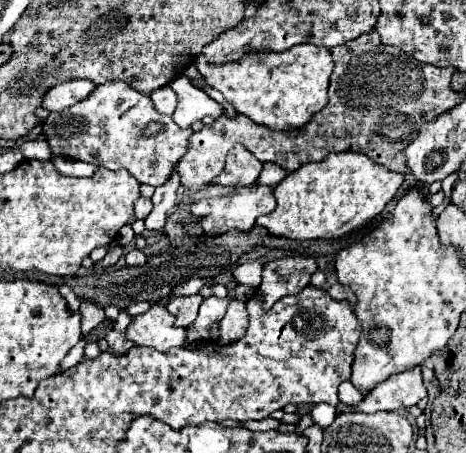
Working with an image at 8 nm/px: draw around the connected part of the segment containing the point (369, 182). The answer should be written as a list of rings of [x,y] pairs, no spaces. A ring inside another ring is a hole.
[[[354,151],[330,153],[324,161],[306,163],[300,169],[288,173],[274,189],[276,209],[256,219],[272,235],[288,239],[324,239],[342,237],[382,213],[386,203],[396,195],[404,183],[402,173],[382,169],[370,157]]]

